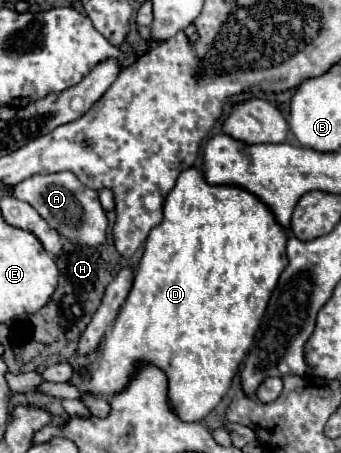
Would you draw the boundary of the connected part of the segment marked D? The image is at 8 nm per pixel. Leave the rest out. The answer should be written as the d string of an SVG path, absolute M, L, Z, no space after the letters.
M190 167L186 171L180 173L178 177L178 183L176 187L168 193L166 197L166 203L164 203L164 219L158 227L154 227L146 239L146 245L144 245L144 253L142 253L142 259L136 267L136 273L134 273L134 281L132 281L132 287L130 287L130 293L124 301L124 307L120 309L112 329L108 331L106 335L106 345L104 345L104 351L102 351L102 361L98 365L98 369L90 375L90 379L86 383L80 383L80 385L68 385L68 383L42 383L40 391L46 393L46 395L54 395L54 397L60 397L60 399L78 399L82 393L104 393L104 395L114 395L118 391L122 391L136 365L146 361L146 363L154 363L158 365L160 369L166 371L168 375L168 397L170 397L170 405L174 409L174 413L184 419L184 421L200 421L204 419L218 403L220 399L226 395L230 383L232 383L232 377L236 375L246 351L250 349L252 345L252 339L254 339L254 333L260 325L260 319L266 311L266 305L268 305L268 299L278 283L278 277L280 273L284 271L284 267L288 265L288 257L286 257L286 231L284 227L276 221L274 213L270 211L270 207L266 203L262 203L260 199L256 199L256 195L252 195L250 191L244 191L242 187L238 185L210 185L206 179L204 179L204 173L202 169L196 169L196 167Z

